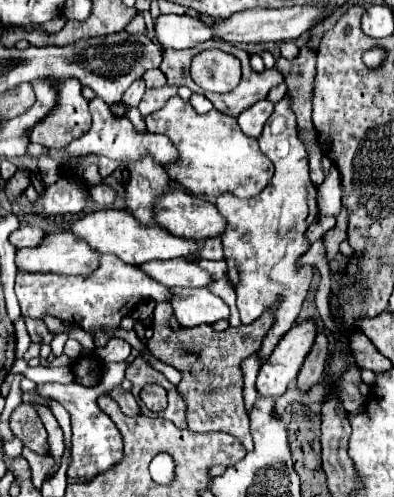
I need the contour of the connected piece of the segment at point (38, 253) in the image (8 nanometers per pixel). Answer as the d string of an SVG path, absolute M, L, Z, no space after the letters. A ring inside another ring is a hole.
M48 233L36 247L16 249L16 267L24 273L86 275L98 265L98 253L68 233Z

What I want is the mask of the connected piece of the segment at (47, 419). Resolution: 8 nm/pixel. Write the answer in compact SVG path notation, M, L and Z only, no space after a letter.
M32 403L34 409L38 411L46 431L48 431L48 445L50 445L50 453L56 457L58 465L60 465L60 457L62 457L62 451L64 451L64 437L62 437L62 429L58 425L58 421L54 419L52 411L46 407L46 405L38 405L38 403Z

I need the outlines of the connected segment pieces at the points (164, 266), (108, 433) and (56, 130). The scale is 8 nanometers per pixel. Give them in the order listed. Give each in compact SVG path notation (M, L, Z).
M186 259L146 261L144 265L140 265L140 269L166 287L208 287L208 283L212 281L206 271Z
M137 352L132 354L125 361L108 363L104 366L103 376L99 385L96 387L84 387L80 383L70 383L70 385L60 385L60 383L42 383L38 385L38 393L42 397L52 397L58 403L62 403L62 407L70 413L72 419L72 461L68 465L68 479L82 479L82 481L92 481L94 477L98 477L100 473L104 473L106 469L112 469L114 465L118 465L118 461L122 461L124 455L124 443L122 443L122 435L118 431L118 427L114 425L114 421L110 421L110 417L98 407L96 399L107 390L111 390L121 385L125 378L125 371L128 365L135 359Z
M66 77L60 87L56 107L30 131L30 141L46 147L64 147L80 137L80 129L90 129L88 101L80 93L80 81Z

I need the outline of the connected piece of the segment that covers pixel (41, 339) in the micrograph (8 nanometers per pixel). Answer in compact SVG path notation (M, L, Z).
M24 317L24 323L26 323L26 331L30 335L30 339L34 343L50 343L54 339L54 333L50 333L46 329L46 325L42 327L42 319L34 319L34 317Z

